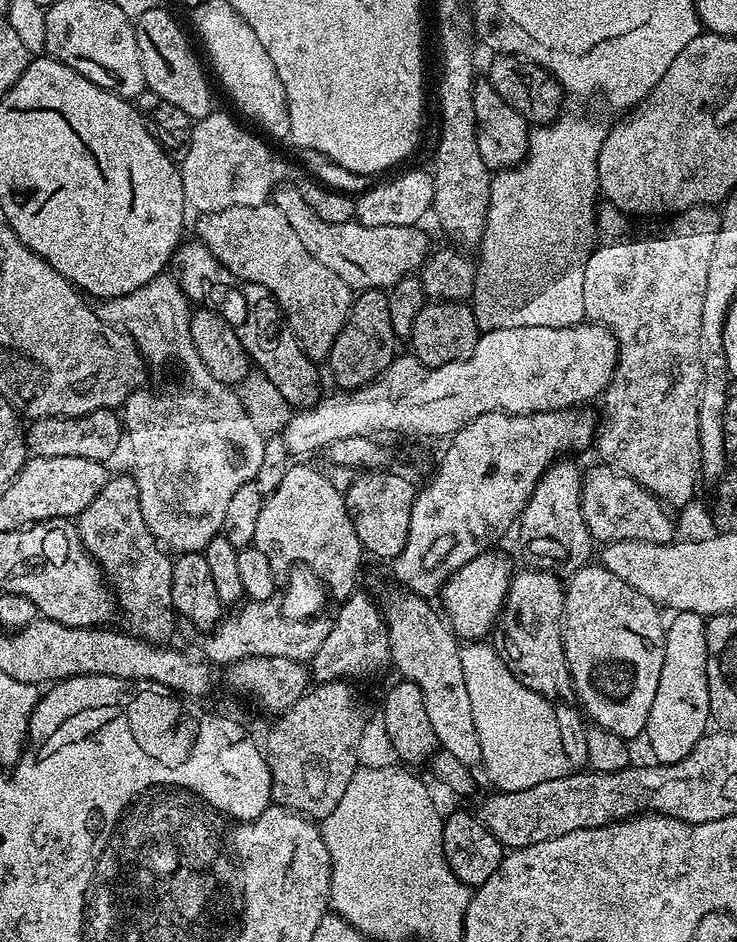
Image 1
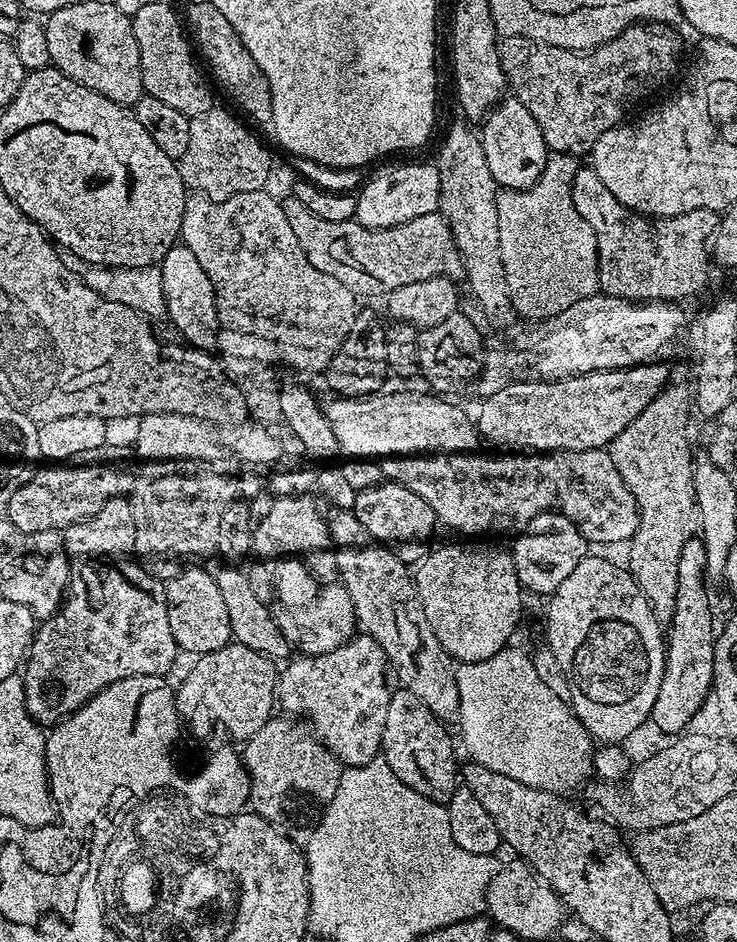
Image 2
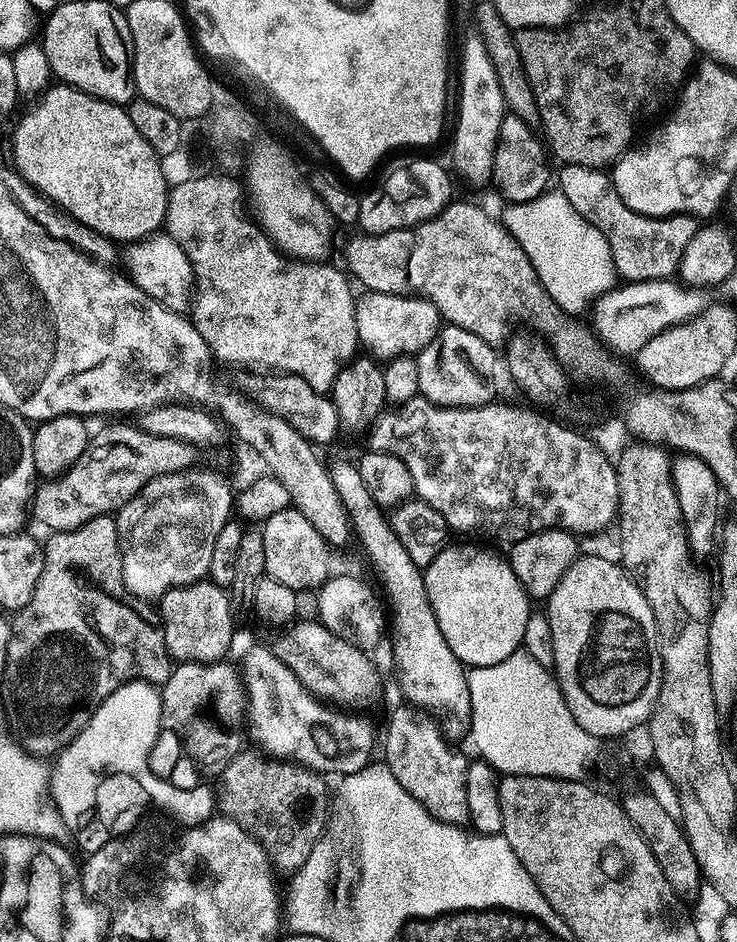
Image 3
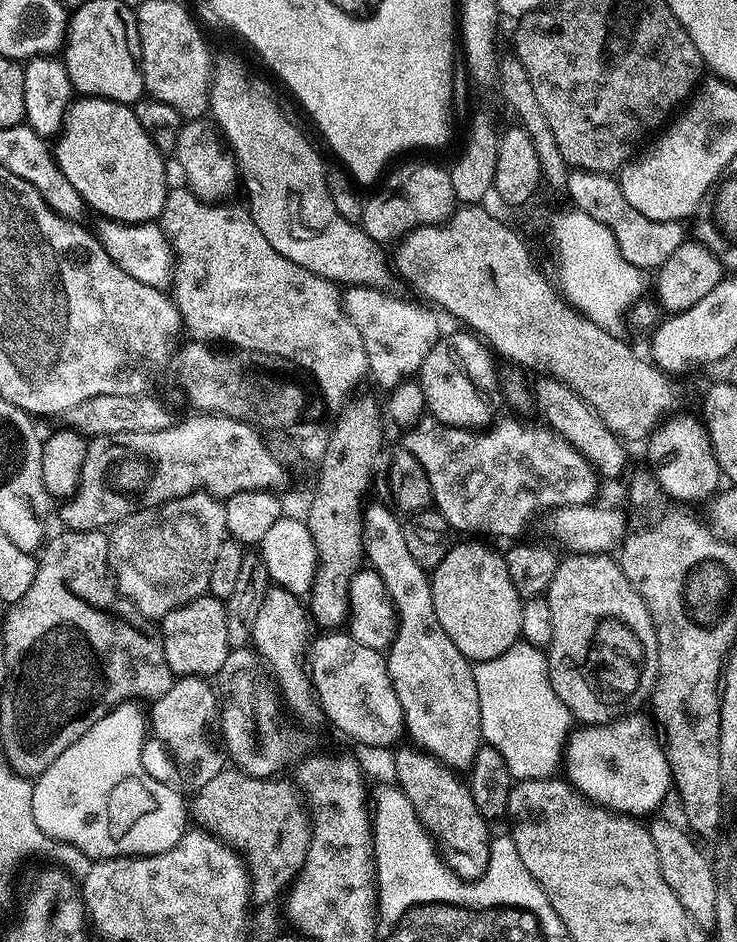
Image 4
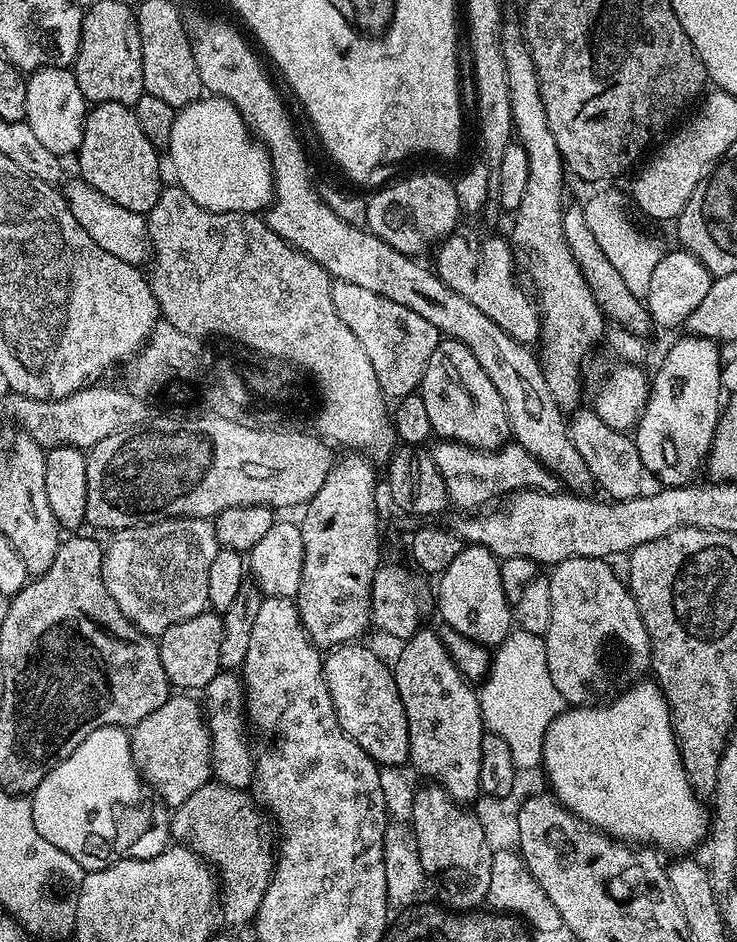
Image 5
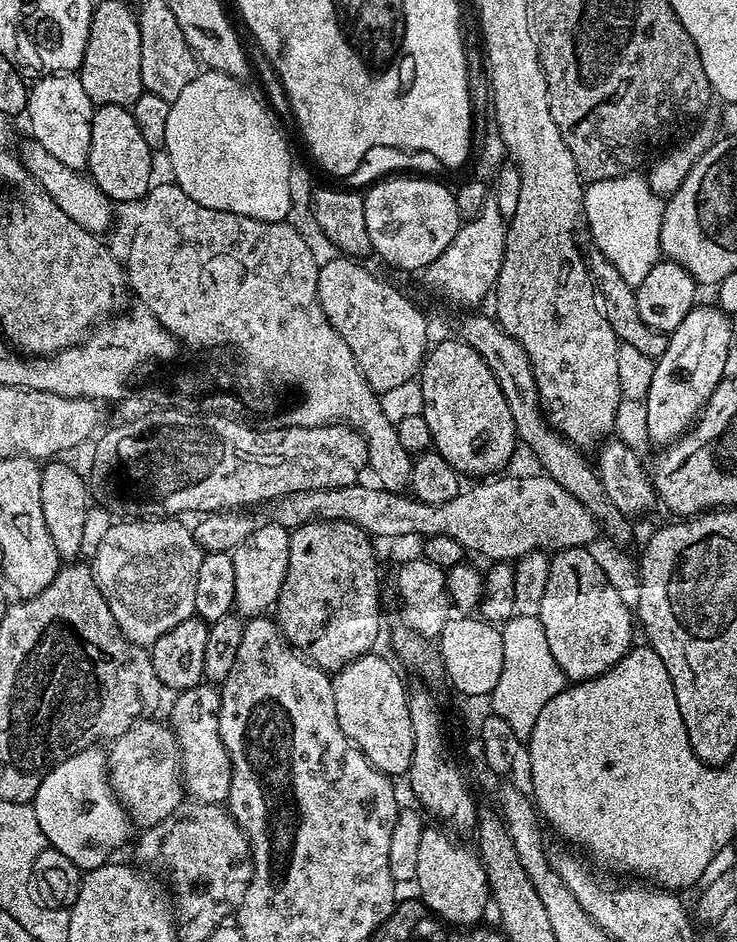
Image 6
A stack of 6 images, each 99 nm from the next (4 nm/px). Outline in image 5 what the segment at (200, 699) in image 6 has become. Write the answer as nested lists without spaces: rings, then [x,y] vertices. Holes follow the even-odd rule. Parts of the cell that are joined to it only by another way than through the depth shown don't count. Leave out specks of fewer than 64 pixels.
[[[221,670],[202,690],[202,711],[206,717],[206,727],[210,741],[210,763],[215,779],[231,788],[247,789],[252,784],[254,771],[254,752],[250,740],[244,737],[246,724],[242,717],[246,712],[246,697],[241,677],[232,670]]]

